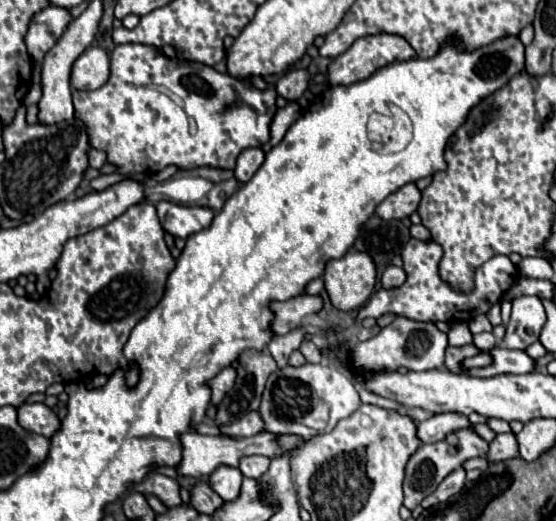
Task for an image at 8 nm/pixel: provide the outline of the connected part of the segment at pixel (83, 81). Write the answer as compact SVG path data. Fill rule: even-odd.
M101 47L85 49L71 69L73 89L99 89L109 79L109 55Z

